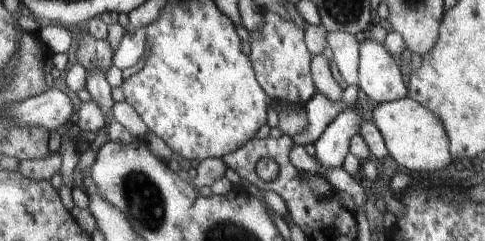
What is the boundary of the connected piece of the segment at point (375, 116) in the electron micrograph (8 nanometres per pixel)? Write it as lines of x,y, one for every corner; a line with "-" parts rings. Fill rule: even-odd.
410,97
380,104
368,114
368,118
378,127
388,154
398,162
399,167
405,166
408,171
434,172
455,162
442,121

